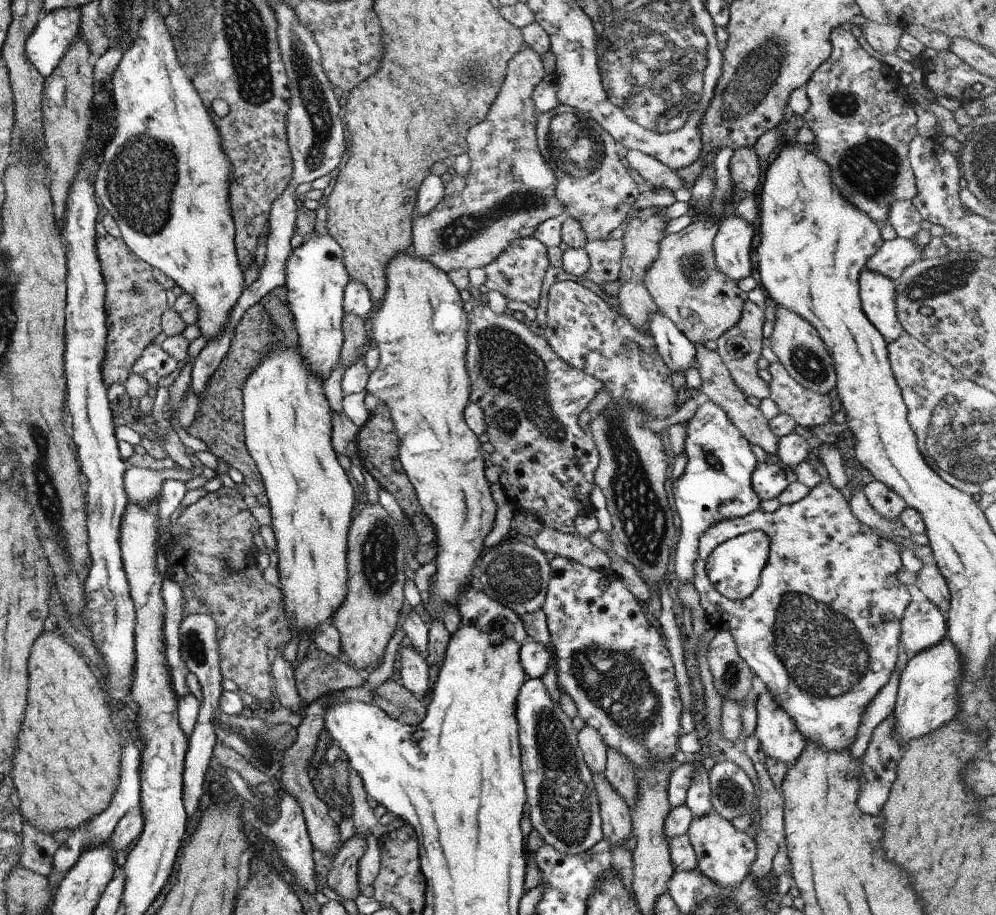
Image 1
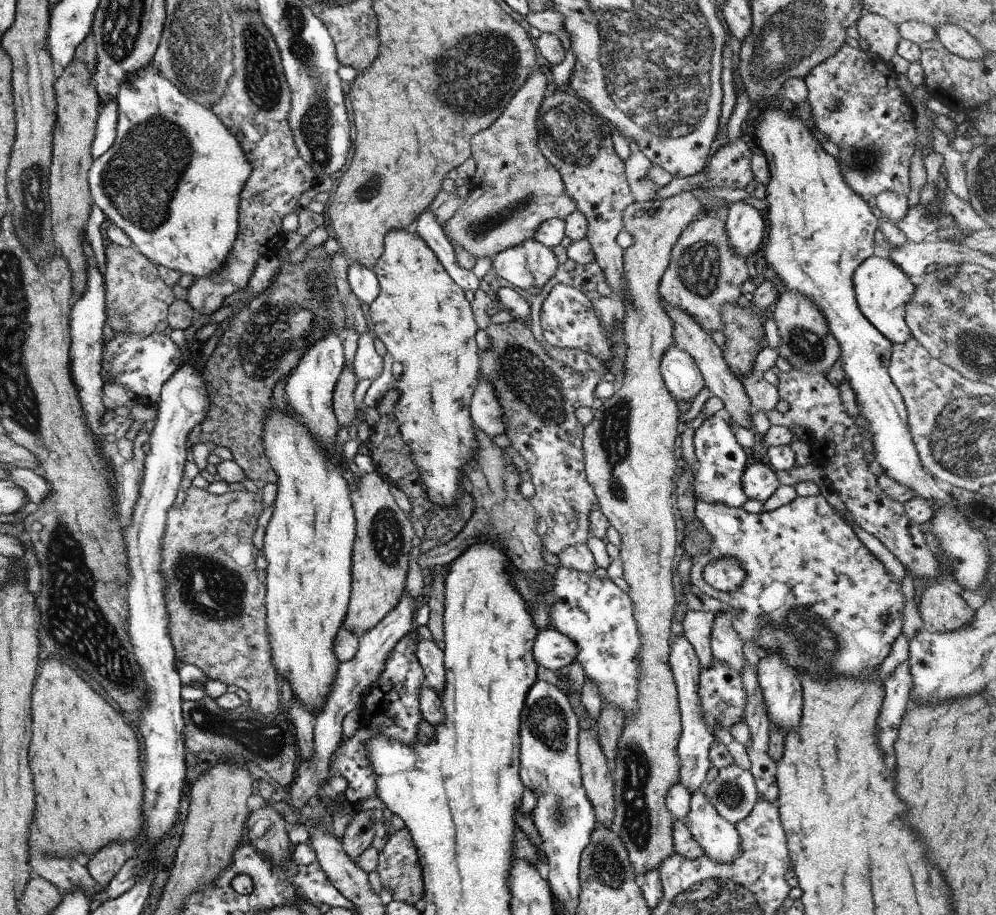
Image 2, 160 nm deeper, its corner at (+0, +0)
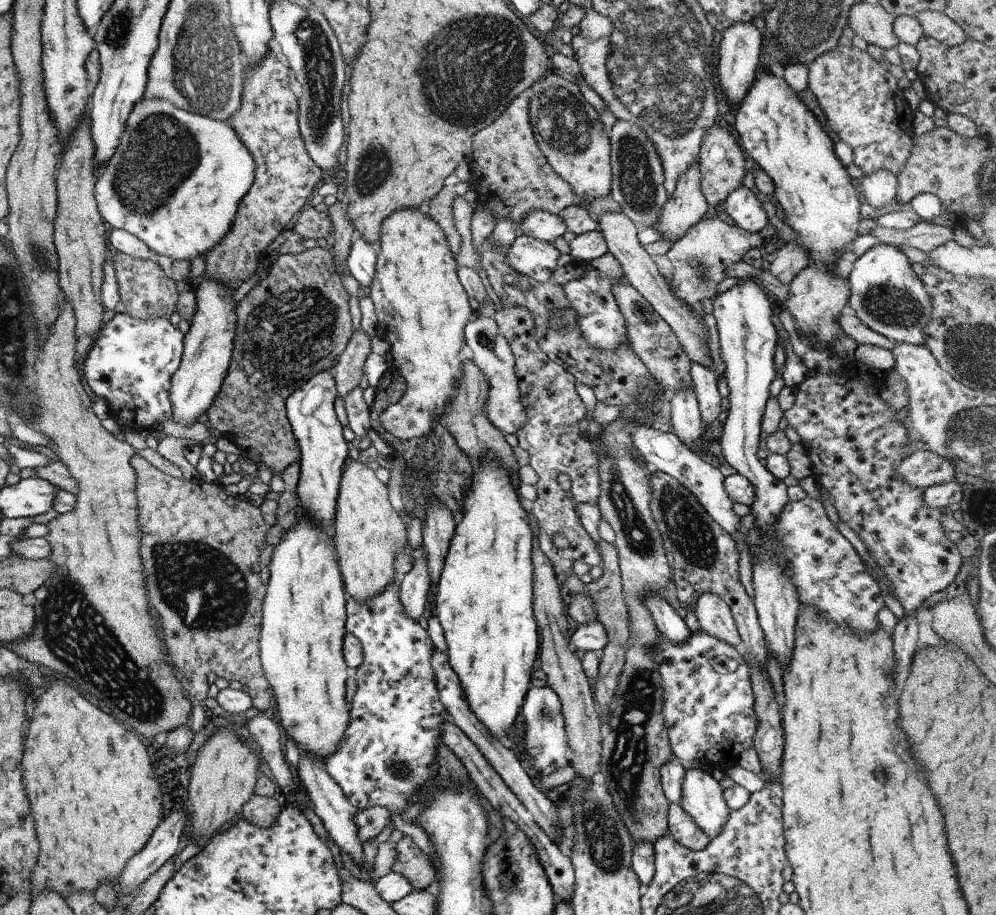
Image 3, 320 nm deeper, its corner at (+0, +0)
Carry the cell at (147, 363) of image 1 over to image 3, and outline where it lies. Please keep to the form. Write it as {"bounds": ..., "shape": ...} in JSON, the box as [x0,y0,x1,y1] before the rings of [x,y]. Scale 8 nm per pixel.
{"bounds":[83,311,184,432],"shape":[[[123,311],[115,312],[97,333],[83,362],[83,376],[93,394],[105,400],[116,422],[121,422],[117,416],[121,410],[131,414],[133,426],[145,426],[129,428],[129,432],[152,429],[161,420],[171,420],[168,392],[172,374],[180,365],[184,334],[168,318],[136,319]]]}

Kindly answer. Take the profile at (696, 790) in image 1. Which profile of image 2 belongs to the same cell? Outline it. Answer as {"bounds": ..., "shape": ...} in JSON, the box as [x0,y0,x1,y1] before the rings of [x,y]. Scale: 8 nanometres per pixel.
{"bounds":[668,636,715,792],"shape":[[[671,636],[668,665],[676,686],[678,707],[680,710],[680,737],[676,746],[679,759],[678,781],[690,792],[702,789],[706,784],[705,773],[709,770],[708,748],[715,740],[711,729],[705,724],[697,696],[699,662],[693,647],[683,636]]]}

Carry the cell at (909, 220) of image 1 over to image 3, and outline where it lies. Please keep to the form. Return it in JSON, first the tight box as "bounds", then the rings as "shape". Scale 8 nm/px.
{"bounds":[860,169,897,208],"shape":[[[877,169],[874,173],[865,175],[860,180],[863,191],[861,199],[869,206],[881,208],[895,200],[897,183],[896,176],[887,169]]]}

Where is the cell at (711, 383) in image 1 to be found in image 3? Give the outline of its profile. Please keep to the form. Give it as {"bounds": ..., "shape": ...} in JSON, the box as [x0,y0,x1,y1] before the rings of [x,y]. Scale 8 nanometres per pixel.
{"bounds":[595,211,714,370],"shape":[[[604,211],[595,218],[597,231],[602,234],[607,250],[617,259],[627,284],[631,285],[651,305],[651,308],[666,322],[673,334],[680,342],[681,348],[688,354],[692,363],[700,364],[706,369],[714,370],[707,349],[707,328],[703,324],[701,316],[695,315],[691,306],[683,304],[681,300],[673,296],[667,286],[665,278],[657,271],[657,267],[643,247],[637,241],[635,226],[629,218],[621,212]]]}

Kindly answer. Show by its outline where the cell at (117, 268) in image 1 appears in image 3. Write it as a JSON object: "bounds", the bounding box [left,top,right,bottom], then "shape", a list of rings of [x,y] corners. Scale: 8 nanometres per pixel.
{"bounds":[113,251,177,319],"shape":[[[119,251],[113,261],[119,294],[117,311],[123,311],[126,315],[136,319],[169,318],[170,314],[176,310],[177,286],[173,279],[167,278],[156,261],[154,259],[136,259]]]}

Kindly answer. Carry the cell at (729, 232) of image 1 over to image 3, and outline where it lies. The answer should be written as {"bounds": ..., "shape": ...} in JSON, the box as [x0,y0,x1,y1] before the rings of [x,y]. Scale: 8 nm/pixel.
{"bounds":[719,184,768,233],"shape":[[[741,184],[724,198],[719,207],[739,228],[759,233],[768,230],[767,216],[761,205],[751,189]]]}

